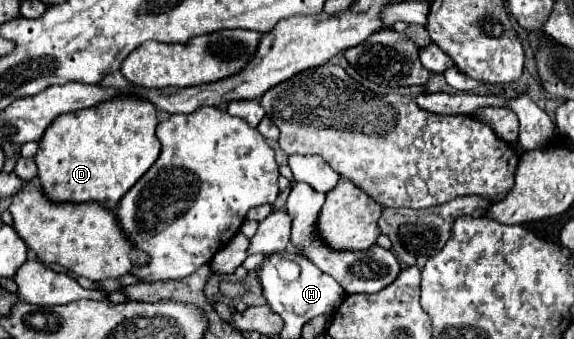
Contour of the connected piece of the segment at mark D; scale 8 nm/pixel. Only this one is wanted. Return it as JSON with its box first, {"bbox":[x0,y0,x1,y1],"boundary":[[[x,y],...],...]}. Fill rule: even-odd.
{"bbox":[36,93,160,209],"boundary":[[[122,93],[94,107],[56,117],[36,153],[38,181],[48,199],[72,203],[98,201],[114,209],[160,155],[156,113],[158,109],[148,99]]]}

